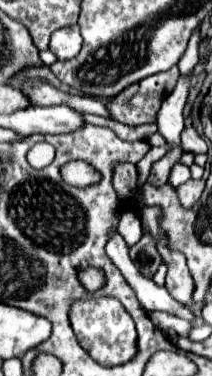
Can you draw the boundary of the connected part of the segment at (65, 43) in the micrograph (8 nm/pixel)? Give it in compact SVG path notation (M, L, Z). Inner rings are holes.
M78 26L60 28L52 34L50 40L50 52L58 56L58 60L72 60L82 48L82 36L78 32Z

